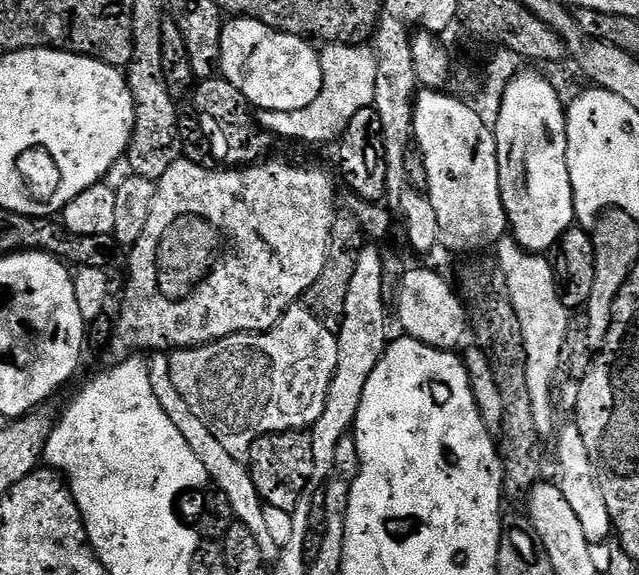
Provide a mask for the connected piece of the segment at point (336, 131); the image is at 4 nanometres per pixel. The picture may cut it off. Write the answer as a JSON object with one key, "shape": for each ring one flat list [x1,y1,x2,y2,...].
{"shape":[[329,43,320,52,322,86,320,93,308,108,296,112,272,112,261,110,257,113,258,125,274,137,302,140,314,144,337,143,347,130,348,123,357,112,373,105,376,92,378,60,375,51,362,44]]}

